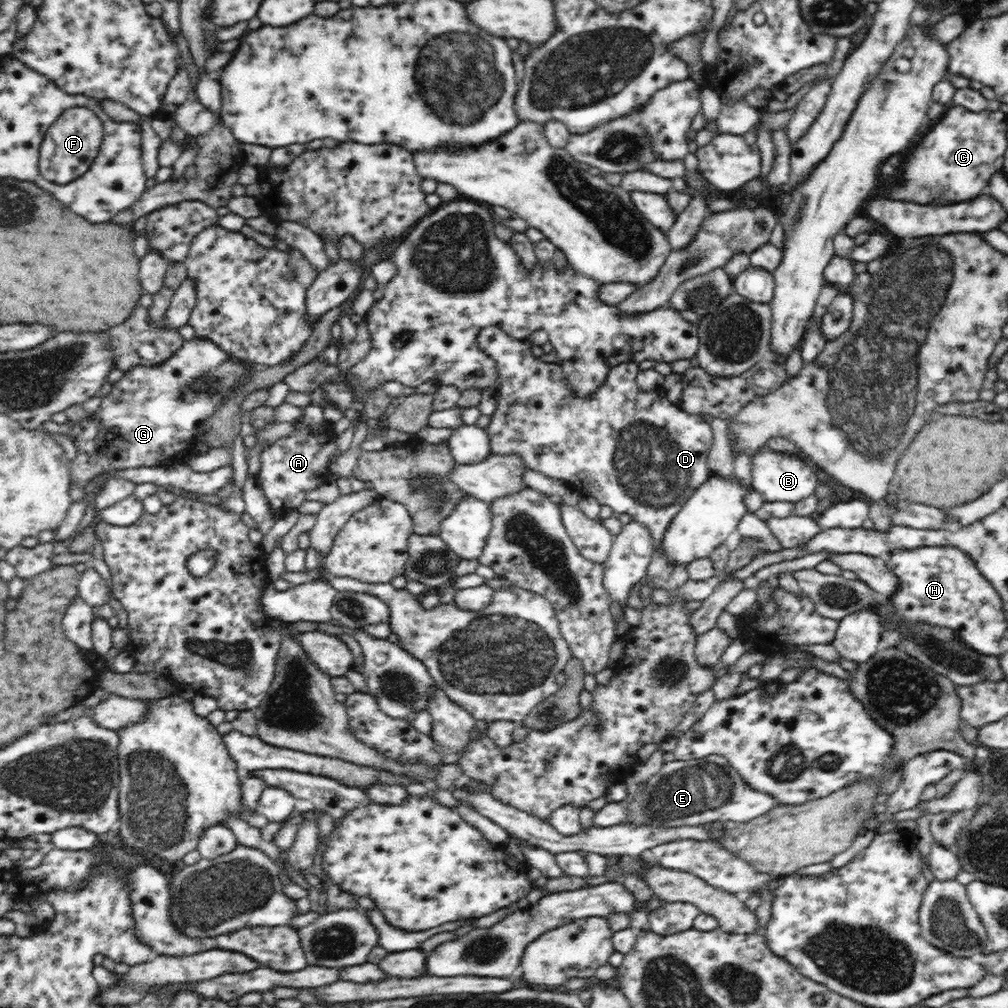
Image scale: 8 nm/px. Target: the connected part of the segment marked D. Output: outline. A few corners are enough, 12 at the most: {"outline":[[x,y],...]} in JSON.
{"outline":[[498,325],[491,453],[650,529],[650,586],[690,579],[661,545],[712,477],[710,424],[636,362],[576,397]]}

